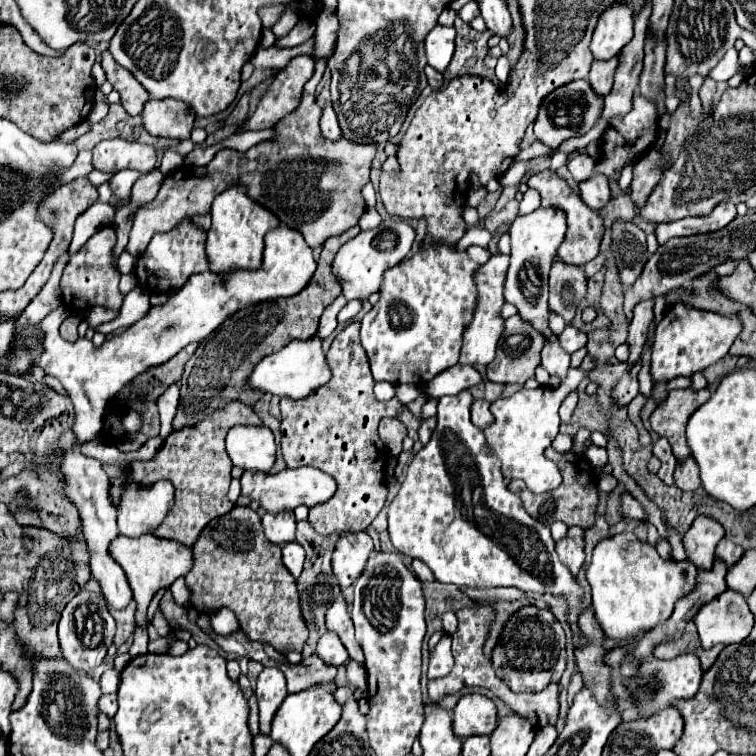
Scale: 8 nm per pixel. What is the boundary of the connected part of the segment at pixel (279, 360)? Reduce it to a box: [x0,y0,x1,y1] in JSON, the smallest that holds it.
[250,335,332,399]

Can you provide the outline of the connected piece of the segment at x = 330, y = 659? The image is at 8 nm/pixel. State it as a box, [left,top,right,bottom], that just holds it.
[316,633,348,667]

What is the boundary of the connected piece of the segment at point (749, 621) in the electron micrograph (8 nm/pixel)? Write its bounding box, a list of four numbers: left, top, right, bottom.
[692,589,754,649]

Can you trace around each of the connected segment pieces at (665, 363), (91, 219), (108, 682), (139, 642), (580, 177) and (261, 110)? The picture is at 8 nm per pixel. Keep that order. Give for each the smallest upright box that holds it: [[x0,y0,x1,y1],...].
[[652,303,742,405],[68,203,116,256],[100,669,120,693],[130,625,148,657],[566,153,592,183],[242,55,314,131]]

